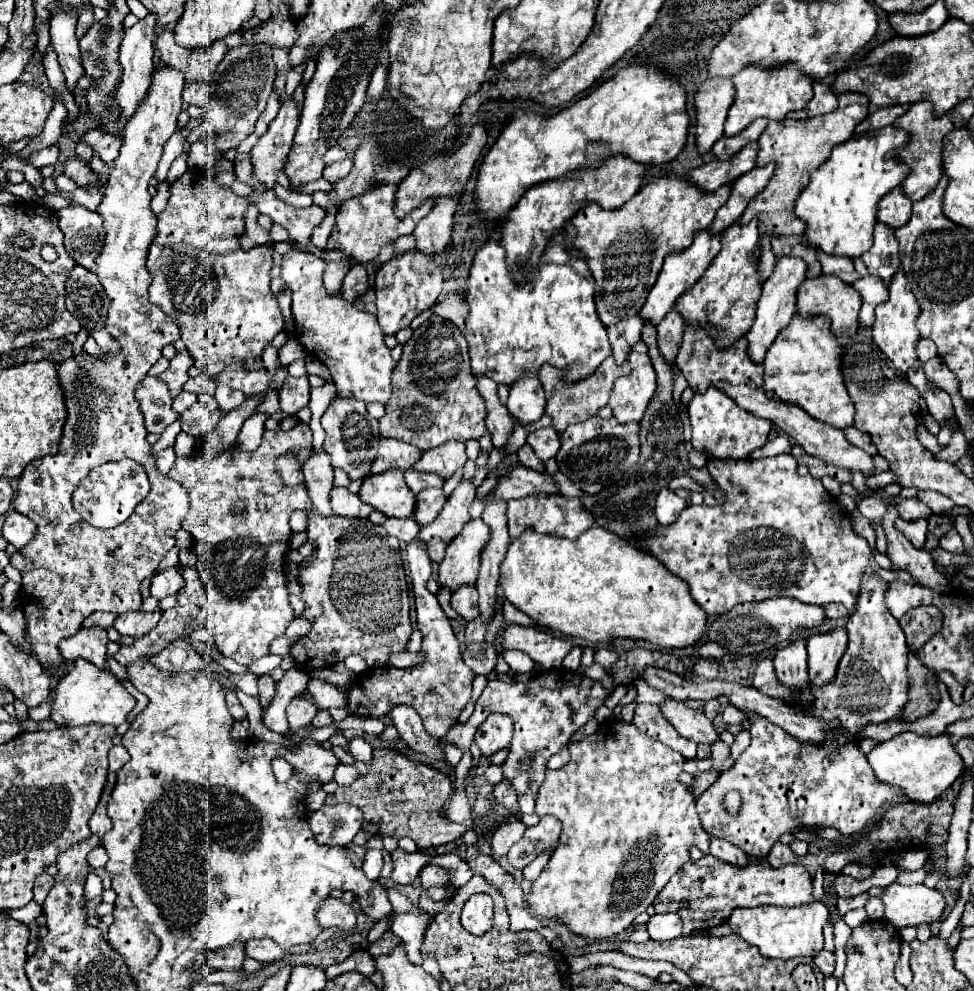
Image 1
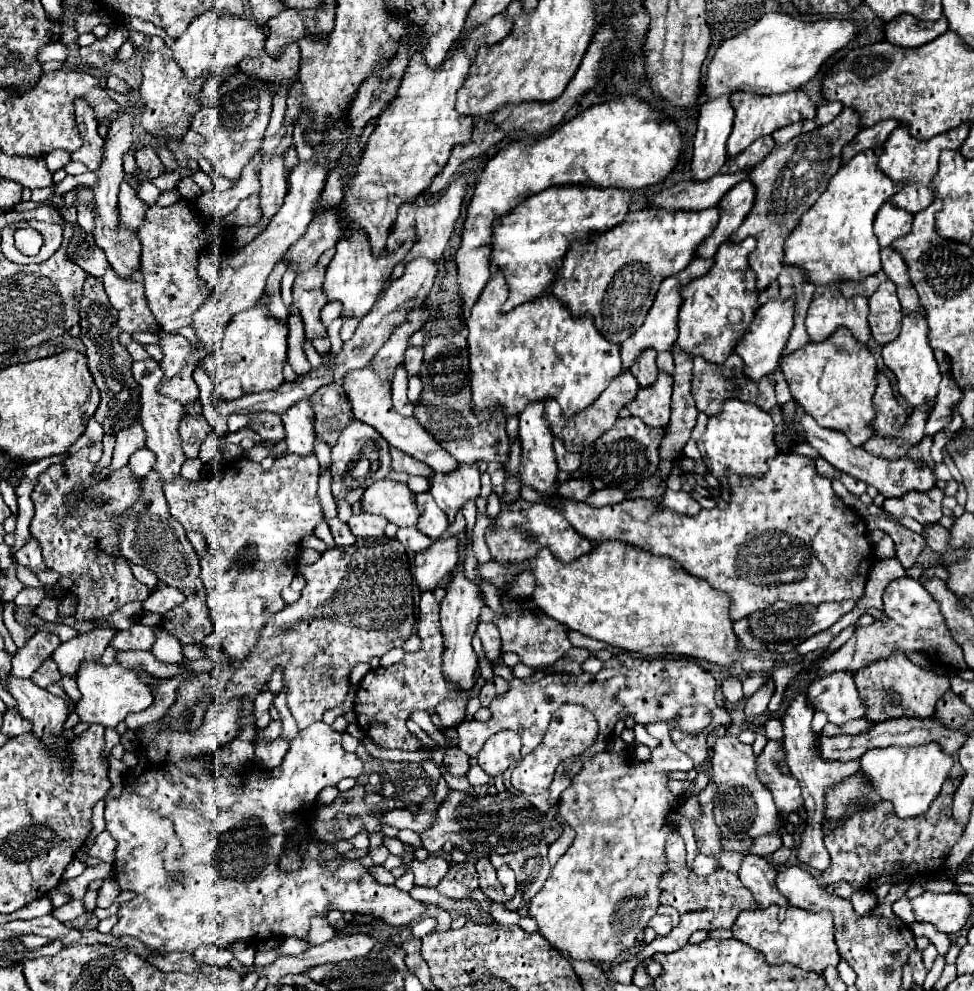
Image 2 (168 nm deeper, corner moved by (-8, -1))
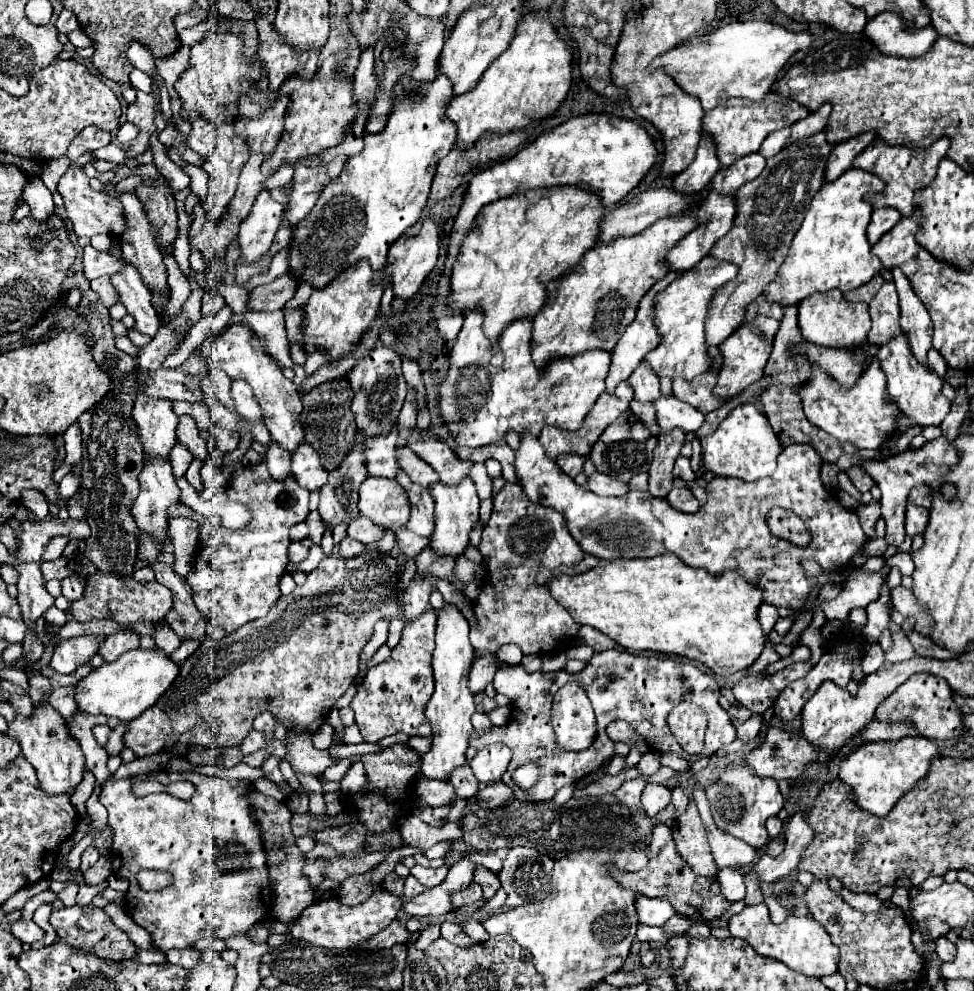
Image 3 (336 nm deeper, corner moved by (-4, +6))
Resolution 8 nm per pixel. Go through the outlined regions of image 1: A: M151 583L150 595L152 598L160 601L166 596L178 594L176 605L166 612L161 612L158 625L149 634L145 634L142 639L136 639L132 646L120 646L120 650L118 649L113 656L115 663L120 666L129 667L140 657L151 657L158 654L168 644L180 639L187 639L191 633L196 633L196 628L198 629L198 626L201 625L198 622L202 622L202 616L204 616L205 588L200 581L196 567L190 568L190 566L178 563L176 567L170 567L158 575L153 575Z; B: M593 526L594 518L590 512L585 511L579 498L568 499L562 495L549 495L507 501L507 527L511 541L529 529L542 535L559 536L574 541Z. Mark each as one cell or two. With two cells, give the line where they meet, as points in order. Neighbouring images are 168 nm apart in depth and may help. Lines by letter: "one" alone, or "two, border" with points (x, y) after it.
A: two, border (176, 566), (178, 574), (184, 582), (178, 593)
B: one

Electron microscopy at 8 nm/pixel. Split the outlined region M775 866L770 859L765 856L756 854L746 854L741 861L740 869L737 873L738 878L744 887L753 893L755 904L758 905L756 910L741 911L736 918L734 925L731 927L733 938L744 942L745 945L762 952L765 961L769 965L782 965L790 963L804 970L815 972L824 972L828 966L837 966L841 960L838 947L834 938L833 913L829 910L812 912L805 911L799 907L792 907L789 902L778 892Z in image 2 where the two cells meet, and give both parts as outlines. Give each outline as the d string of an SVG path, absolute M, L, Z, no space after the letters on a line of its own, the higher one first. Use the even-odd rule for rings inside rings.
M746 854L737 876L742 885L753 893L758 908L764 909L776 904L779 906L779 918L784 920L786 909L791 905L776 888L776 874L775 866L768 857Z
M770 905L764 909L741 911L731 927L733 938L744 942L745 945L762 952L765 961L769 965L782 965L790 963L804 970L824 972L828 966L837 966L841 960L838 947L834 938L833 913L829 910L812 912L805 911L799 907L787 907L784 920L779 918L779 906Z

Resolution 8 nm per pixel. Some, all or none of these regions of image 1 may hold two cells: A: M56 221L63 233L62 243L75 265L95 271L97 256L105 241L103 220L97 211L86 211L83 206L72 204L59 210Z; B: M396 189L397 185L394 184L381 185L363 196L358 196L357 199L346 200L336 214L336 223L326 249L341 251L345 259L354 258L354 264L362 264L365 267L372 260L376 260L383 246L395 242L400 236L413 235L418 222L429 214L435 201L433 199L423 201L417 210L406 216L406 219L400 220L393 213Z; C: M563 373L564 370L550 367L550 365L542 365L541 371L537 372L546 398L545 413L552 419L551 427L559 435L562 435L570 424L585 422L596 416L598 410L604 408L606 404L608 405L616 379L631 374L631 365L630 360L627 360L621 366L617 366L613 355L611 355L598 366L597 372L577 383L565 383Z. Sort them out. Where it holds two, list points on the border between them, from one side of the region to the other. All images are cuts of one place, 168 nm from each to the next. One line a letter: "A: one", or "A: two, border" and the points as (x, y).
A: one
B: one
C: one

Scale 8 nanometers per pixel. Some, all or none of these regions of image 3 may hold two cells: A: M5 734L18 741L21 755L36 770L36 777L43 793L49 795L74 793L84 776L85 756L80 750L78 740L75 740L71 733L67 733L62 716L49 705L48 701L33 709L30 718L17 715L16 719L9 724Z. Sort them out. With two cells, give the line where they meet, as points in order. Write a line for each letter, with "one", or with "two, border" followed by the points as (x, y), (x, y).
A: one

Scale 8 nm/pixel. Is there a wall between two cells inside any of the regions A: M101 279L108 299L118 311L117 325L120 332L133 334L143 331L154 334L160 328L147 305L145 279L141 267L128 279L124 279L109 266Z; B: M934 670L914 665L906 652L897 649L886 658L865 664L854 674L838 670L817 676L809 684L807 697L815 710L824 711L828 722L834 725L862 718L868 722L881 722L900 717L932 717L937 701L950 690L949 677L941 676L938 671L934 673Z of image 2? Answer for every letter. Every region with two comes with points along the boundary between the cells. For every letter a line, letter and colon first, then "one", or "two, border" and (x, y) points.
A: one
B: two, border (853, 674), (853, 682), (858, 697), (863, 702), (865, 717)

